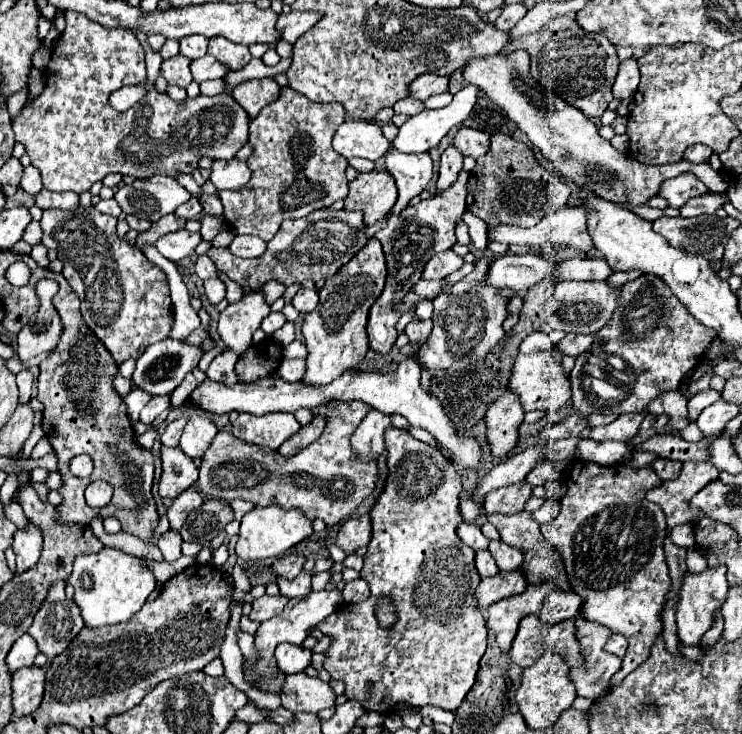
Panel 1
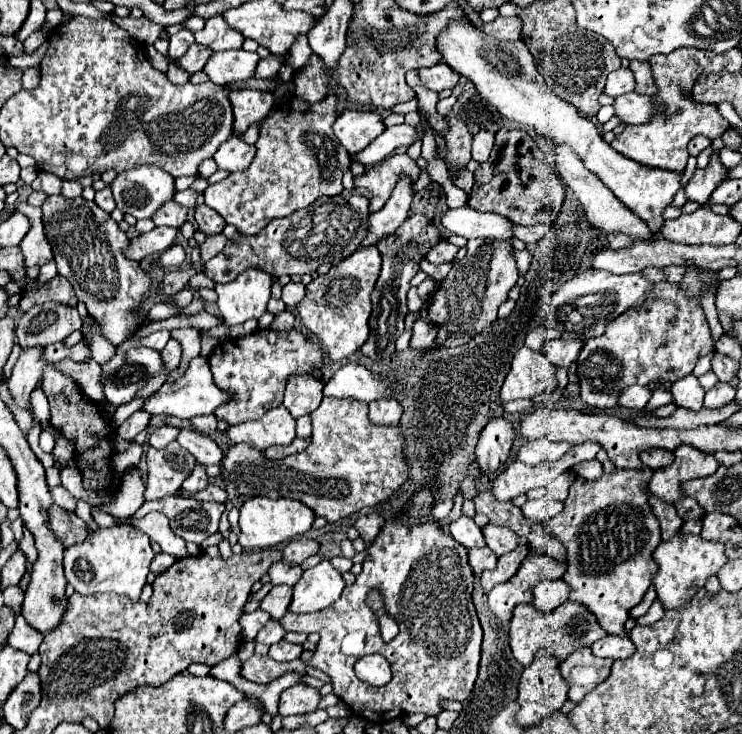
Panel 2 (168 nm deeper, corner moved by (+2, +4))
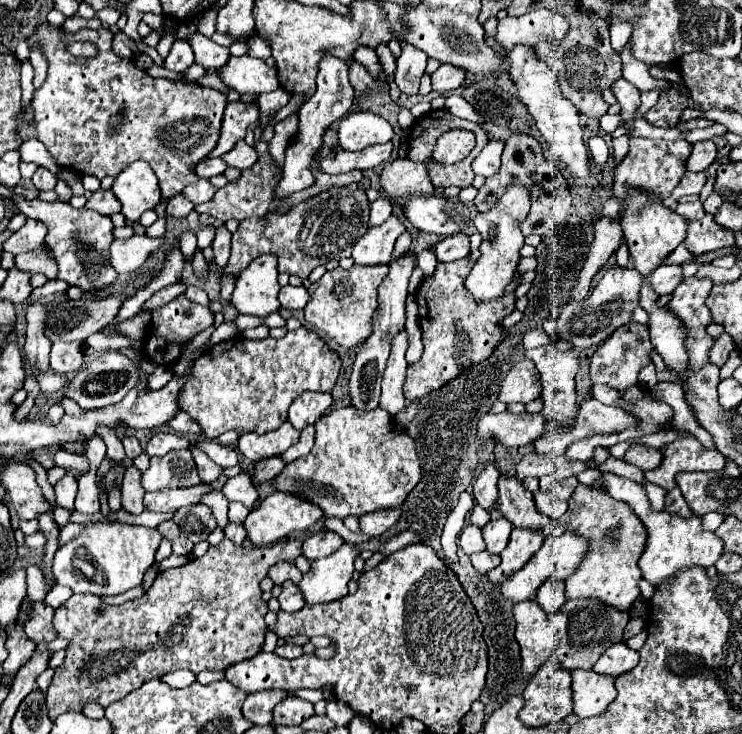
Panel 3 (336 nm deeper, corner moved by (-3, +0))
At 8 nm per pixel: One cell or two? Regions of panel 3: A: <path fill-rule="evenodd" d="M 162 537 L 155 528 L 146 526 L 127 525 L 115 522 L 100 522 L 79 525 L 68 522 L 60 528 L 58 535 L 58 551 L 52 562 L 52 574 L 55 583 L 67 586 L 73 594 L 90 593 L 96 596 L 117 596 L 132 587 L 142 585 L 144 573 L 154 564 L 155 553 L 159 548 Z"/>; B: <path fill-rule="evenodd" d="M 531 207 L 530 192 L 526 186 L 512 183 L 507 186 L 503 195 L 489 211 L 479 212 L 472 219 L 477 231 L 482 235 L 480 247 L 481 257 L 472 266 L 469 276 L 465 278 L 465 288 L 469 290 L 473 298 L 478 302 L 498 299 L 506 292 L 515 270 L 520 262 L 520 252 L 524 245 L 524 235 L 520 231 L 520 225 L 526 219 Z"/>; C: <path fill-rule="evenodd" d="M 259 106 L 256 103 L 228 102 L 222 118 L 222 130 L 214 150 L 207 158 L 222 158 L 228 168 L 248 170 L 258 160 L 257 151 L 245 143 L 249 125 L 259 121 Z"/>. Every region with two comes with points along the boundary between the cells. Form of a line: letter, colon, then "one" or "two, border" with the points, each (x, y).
A: two, border (85, 525), (74, 537), (58, 548)
B: one
C: two, border (243, 140), (240, 139), (222, 157)

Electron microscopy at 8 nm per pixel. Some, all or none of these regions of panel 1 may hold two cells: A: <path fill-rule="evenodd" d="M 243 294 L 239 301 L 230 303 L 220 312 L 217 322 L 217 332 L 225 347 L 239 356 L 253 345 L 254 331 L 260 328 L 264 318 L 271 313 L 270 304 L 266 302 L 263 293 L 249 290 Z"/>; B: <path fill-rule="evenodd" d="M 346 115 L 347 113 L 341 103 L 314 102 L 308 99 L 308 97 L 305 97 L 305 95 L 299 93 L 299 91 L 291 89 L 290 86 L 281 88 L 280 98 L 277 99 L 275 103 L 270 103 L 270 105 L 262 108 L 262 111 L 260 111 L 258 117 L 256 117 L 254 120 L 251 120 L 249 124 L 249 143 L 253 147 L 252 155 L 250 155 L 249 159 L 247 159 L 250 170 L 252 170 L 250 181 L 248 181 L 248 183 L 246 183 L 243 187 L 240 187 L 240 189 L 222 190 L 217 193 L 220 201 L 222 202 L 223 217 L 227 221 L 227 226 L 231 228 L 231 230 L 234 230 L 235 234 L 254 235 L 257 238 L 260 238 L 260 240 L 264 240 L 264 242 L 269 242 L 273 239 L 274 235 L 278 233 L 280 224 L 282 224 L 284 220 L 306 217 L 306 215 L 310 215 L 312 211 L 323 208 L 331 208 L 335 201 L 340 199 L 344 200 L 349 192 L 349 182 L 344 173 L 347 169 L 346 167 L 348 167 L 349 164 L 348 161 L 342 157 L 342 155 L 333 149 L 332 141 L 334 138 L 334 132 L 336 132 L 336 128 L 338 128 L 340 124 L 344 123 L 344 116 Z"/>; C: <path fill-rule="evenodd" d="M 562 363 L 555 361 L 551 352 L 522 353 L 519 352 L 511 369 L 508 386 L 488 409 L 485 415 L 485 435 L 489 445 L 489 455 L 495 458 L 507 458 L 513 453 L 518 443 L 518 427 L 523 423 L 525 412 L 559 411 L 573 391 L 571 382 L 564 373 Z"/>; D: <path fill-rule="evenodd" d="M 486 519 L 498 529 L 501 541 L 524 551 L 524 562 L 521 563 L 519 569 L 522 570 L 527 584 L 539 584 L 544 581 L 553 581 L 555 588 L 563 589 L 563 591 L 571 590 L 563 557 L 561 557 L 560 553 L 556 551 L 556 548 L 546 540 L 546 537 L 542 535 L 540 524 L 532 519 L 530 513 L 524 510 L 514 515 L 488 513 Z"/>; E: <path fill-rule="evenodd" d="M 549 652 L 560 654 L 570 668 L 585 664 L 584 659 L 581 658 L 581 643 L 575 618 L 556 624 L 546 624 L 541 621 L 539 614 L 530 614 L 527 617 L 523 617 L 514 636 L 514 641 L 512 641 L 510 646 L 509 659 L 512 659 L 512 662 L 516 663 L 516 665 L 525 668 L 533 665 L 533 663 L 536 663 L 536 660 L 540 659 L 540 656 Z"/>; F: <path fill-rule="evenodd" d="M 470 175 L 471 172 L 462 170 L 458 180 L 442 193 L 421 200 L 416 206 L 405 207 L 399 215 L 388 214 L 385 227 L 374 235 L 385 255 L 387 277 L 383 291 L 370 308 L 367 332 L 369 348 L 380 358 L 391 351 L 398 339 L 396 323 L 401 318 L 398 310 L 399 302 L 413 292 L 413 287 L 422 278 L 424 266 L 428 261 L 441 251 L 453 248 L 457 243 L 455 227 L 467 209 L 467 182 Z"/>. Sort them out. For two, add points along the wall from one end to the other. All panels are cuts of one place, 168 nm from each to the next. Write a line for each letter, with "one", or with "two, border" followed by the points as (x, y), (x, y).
A: one
B: one
C: two, border (507, 388), (516, 396), (519, 404), (525, 411)
D: one
E: one
F: one

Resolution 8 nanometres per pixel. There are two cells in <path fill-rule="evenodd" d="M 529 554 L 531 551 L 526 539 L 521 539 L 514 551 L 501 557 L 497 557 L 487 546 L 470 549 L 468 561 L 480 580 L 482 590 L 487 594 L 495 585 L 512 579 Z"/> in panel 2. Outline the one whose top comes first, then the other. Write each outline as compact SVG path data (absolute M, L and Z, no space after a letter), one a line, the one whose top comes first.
M521 539L514 551L498 557L495 569L486 570L478 577L484 593L487 594L495 585L506 583L506 581L512 579L529 554L531 554L531 551L526 539Z
M487 546L469 550L468 561L476 577L481 576L486 570L495 569L497 560L497 555Z

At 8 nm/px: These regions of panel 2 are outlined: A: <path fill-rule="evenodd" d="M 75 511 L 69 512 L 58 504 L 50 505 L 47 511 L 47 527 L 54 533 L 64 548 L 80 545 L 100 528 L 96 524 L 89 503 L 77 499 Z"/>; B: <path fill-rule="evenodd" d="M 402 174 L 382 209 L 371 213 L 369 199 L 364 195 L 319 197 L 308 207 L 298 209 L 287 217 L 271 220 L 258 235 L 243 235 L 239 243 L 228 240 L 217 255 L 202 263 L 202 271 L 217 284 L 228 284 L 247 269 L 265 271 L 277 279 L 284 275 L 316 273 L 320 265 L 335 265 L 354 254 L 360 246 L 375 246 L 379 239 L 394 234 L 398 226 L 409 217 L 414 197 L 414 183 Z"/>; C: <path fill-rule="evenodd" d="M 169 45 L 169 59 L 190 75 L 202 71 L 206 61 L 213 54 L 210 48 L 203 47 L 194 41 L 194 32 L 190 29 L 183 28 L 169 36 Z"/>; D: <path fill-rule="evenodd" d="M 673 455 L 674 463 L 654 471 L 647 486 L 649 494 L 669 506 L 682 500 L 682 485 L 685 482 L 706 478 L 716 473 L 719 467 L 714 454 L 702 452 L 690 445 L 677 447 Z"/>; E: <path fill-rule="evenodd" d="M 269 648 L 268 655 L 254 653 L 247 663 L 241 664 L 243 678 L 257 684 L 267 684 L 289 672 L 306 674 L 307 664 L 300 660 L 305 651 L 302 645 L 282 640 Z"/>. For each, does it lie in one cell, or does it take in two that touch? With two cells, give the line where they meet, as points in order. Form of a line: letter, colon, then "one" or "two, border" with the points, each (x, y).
A: two, border (73, 513), (84, 522), (92, 532)
B: two, border (371, 213), (367, 220), (366, 234), (361, 240), (362, 245)
C: two, border (194, 41), (180, 57), (173, 60)
D: one
E: two, border (268, 655), (281, 662), (299, 659)

